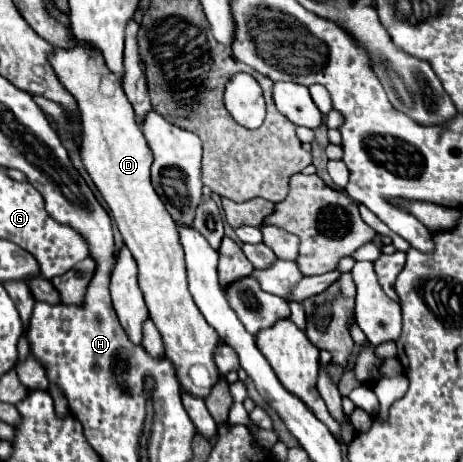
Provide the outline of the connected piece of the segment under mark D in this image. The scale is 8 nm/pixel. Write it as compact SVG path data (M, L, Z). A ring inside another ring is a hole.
M74 42L72 50L64 52L62 48L56 48L50 62L62 86L78 102L84 130L80 150L82 162L110 206L124 244L138 264L138 282L144 292L150 318L164 338L166 358L176 366L180 386L192 396L206 398L218 382L218 368L214 364L218 334L206 324L188 292L178 230L150 184L152 154L134 118L134 110L130 108L118 78L106 70L98 52L90 52L90 48Z

